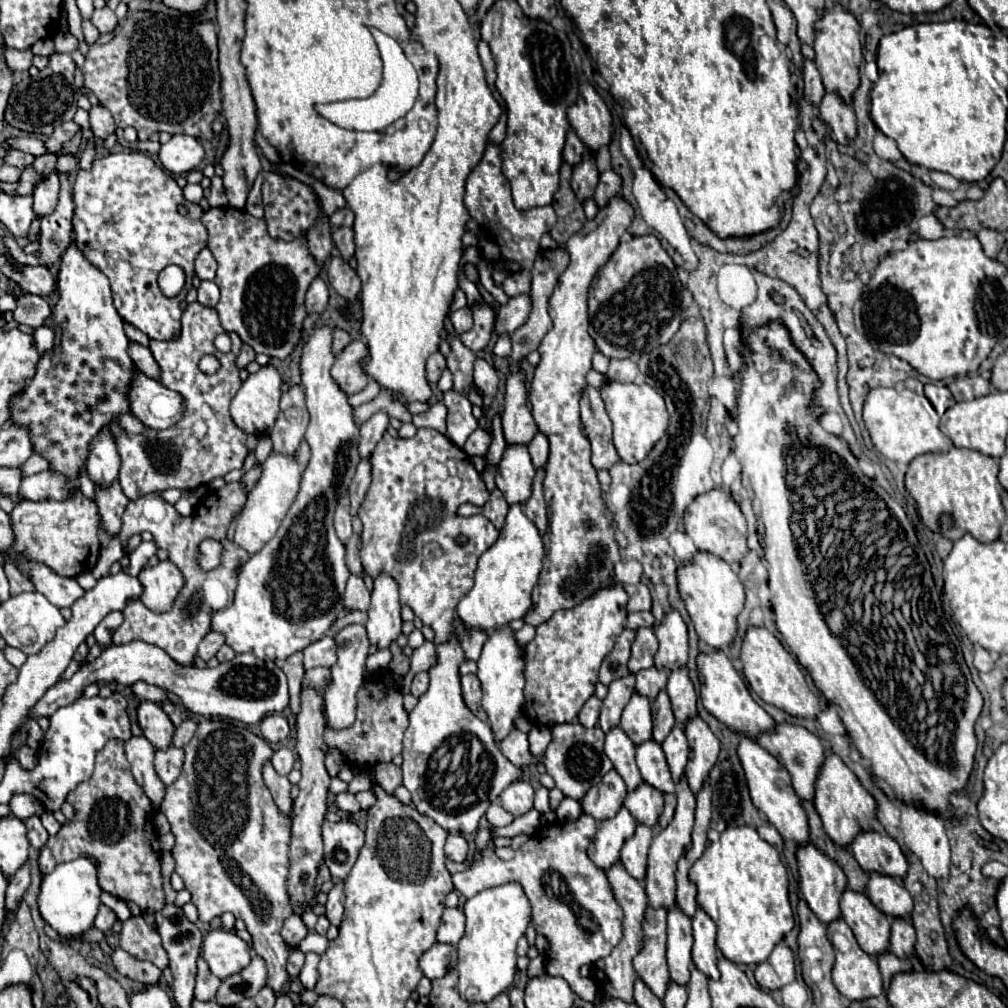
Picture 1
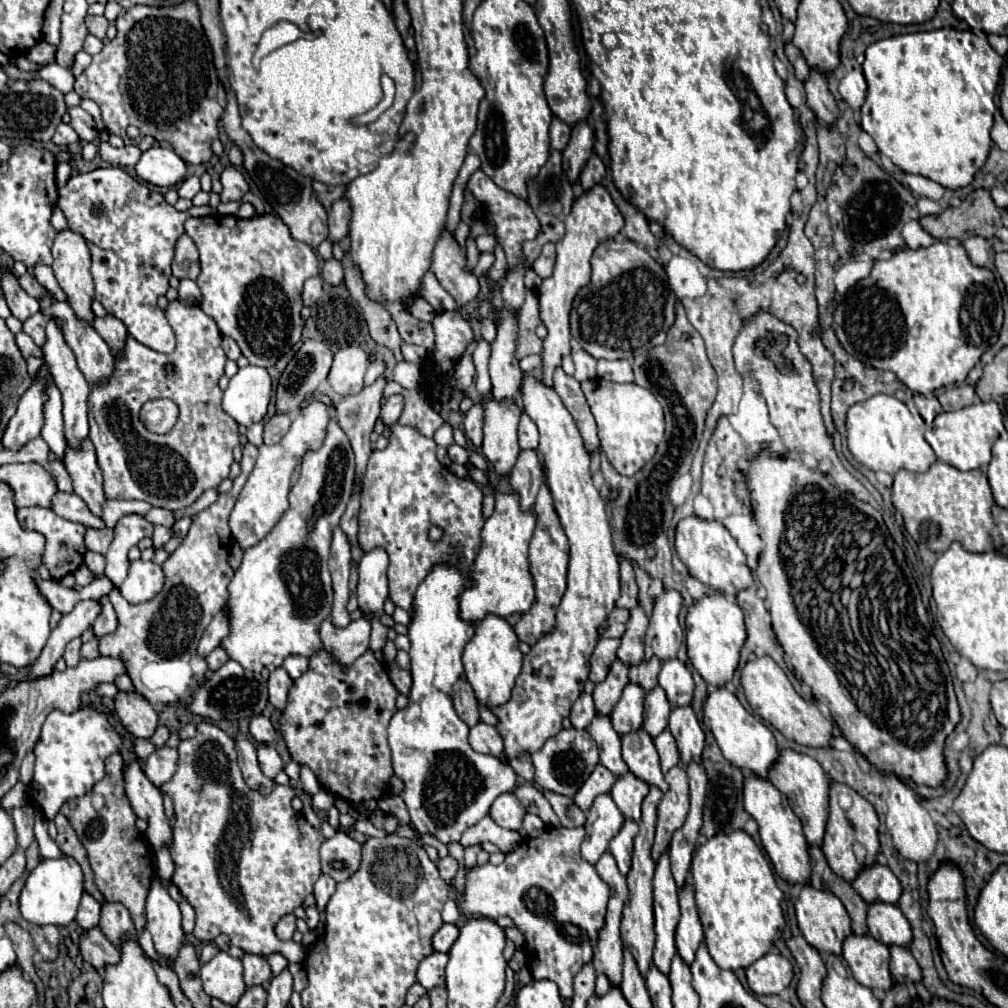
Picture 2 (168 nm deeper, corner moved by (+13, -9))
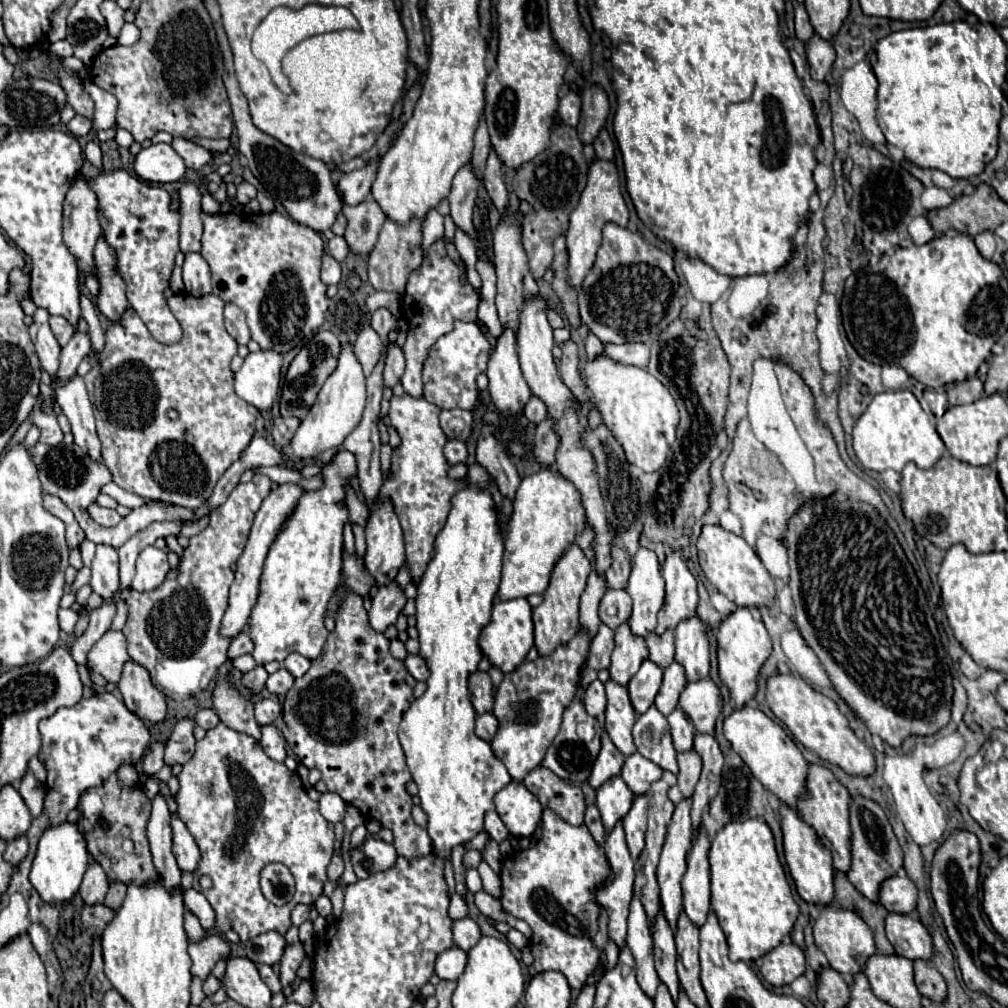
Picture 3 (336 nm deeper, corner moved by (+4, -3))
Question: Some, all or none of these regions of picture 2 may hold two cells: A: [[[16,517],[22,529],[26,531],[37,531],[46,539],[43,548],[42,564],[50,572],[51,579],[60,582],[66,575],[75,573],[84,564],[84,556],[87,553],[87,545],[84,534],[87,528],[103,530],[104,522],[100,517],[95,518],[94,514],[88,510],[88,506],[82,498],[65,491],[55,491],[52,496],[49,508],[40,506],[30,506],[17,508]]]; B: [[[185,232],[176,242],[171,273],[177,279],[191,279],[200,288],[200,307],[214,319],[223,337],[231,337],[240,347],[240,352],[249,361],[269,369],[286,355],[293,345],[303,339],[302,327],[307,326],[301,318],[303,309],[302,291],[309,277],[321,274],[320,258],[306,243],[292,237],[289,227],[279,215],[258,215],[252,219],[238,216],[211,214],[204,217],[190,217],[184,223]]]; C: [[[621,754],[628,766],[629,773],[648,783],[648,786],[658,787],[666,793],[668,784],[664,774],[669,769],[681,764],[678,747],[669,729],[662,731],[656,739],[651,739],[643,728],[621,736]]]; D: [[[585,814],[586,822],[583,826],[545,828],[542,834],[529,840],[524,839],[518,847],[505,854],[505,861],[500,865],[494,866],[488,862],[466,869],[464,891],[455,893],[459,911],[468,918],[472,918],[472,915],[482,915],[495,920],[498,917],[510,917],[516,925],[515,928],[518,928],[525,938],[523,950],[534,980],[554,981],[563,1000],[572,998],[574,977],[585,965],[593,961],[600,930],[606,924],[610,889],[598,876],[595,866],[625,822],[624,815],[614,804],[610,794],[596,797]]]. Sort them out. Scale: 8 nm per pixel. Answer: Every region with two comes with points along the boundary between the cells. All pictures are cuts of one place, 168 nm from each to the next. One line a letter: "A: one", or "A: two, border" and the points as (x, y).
A: two, border (48, 508), (63, 518), (82, 522), (87, 527)
B: two, border (185, 232), (198, 251), (199, 273), (195, 278), (195, 282)
C: two, border (653, 739), (652, 742), (658, 755), (659, 768), (663, 774)
D: two, border (583, 825), (585, 837), (581, 842), (579, 853), (590, 864), (595, 865)

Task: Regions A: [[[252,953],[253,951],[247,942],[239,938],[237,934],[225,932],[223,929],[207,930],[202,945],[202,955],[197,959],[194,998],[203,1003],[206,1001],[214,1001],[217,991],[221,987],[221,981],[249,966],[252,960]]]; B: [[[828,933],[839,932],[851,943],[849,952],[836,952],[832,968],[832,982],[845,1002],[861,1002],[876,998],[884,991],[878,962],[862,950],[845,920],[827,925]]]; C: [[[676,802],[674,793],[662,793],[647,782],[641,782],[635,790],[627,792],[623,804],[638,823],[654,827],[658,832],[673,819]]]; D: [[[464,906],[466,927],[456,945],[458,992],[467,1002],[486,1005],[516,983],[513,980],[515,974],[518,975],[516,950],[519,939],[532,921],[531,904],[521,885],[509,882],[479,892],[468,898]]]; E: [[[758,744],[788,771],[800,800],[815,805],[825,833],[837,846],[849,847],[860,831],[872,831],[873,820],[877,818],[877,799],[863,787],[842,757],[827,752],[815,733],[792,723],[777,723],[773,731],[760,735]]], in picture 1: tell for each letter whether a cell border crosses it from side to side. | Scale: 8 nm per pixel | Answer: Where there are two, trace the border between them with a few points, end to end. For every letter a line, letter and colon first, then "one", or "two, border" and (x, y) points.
A: two, border (202, 955), (208, 968), (222, 980)
B: one
C: two, border (664, 793), (663, 806), (655, 827)
D: one
E: two, border (827, 752), (815, 780), (813, 802)

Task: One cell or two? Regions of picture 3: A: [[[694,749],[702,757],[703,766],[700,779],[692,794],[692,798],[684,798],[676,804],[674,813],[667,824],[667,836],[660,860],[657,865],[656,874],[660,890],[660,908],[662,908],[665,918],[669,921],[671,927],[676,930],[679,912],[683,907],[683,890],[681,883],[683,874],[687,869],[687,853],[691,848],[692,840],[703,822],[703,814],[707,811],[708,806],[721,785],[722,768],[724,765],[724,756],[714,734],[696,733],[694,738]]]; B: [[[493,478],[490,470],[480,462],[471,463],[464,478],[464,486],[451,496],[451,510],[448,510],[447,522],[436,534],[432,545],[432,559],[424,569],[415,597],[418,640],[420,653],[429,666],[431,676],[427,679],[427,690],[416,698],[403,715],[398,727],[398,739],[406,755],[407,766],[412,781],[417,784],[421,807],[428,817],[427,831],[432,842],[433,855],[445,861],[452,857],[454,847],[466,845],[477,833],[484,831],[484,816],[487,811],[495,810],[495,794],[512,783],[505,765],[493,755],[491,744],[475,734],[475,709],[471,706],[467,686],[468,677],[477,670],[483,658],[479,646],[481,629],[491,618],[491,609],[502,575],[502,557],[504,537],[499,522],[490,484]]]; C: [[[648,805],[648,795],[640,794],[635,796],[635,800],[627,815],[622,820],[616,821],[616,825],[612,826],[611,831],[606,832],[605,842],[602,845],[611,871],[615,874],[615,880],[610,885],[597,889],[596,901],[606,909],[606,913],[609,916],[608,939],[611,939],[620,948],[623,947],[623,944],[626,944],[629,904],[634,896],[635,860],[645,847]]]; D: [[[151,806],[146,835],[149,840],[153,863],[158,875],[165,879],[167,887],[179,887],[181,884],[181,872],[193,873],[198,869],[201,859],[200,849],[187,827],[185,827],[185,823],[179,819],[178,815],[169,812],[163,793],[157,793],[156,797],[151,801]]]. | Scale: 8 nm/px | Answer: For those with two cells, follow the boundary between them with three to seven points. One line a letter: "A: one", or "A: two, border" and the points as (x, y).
A: two, border (692, 798), (689, 816), (694, 834)
B: one
C: two, border (622, 820), (621, 824), (623, 826), (625, 842), (629, 854), (634, 861)
D: two, border (172, 814), (169, 821), (172, 839), (171, 851), (177, 866), (182, 871)

